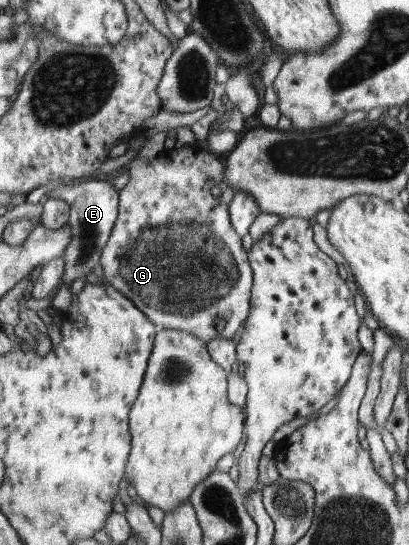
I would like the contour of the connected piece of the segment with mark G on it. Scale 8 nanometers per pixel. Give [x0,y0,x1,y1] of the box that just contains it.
[100,145,253,342]

